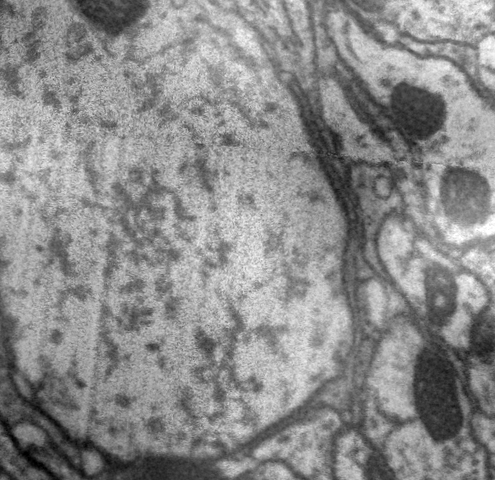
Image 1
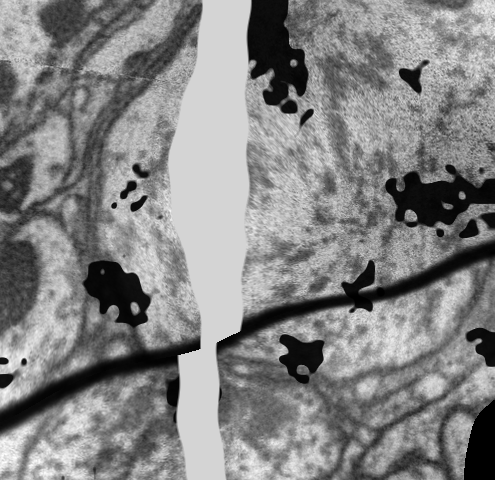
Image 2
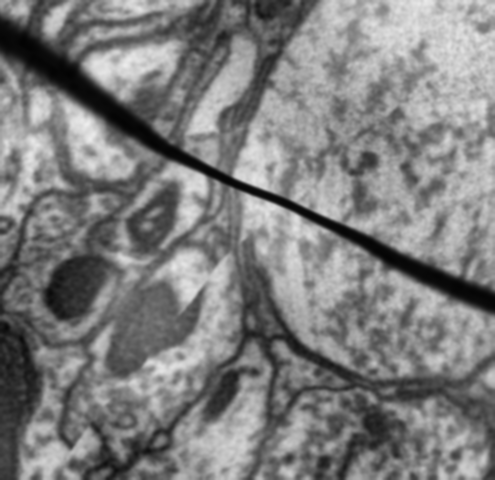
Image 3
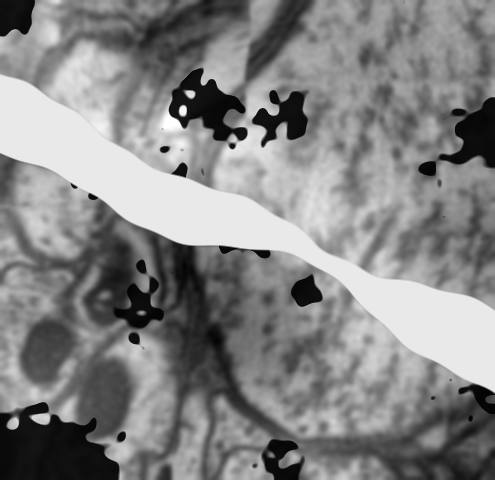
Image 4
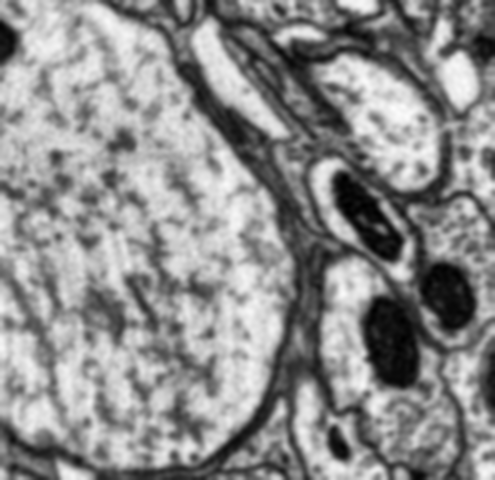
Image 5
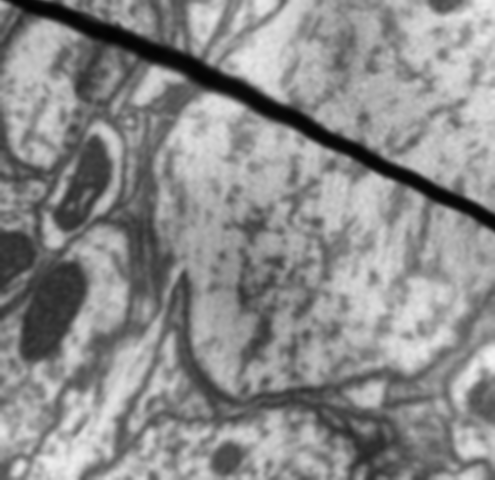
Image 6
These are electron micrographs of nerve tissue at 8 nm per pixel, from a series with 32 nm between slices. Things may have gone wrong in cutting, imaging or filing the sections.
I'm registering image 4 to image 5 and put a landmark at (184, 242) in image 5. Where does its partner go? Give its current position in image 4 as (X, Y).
(325, 175)

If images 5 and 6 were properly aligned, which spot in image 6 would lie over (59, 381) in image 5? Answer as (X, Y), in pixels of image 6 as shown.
(378, 318)

